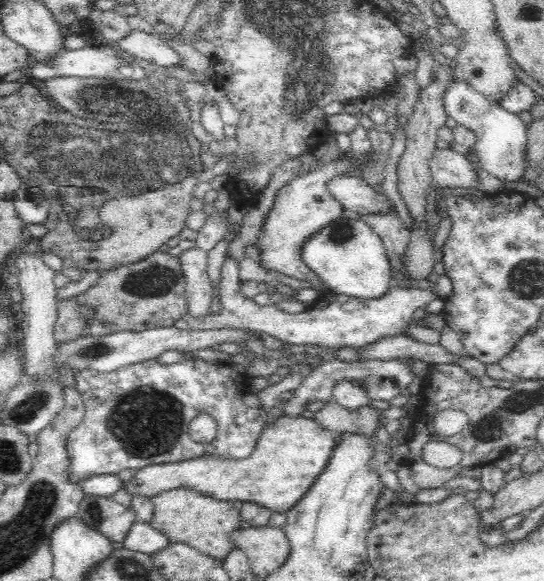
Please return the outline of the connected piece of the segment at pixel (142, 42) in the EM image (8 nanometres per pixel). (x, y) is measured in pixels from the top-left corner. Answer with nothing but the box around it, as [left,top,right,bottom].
[119,29,182,70]

